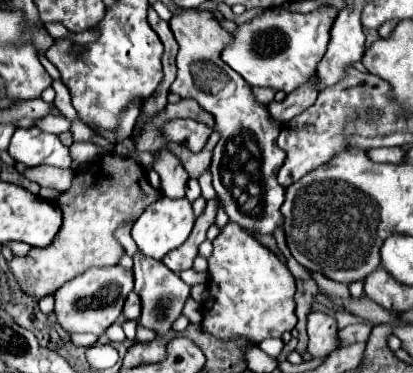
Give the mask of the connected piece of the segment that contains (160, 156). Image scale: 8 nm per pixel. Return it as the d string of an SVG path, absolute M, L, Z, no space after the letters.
M158 152L154 170L160 174L160 190L168 198L184 198L186 196L186 184L188 184L188 172L182 168L180 160L172 156L170 152Z

